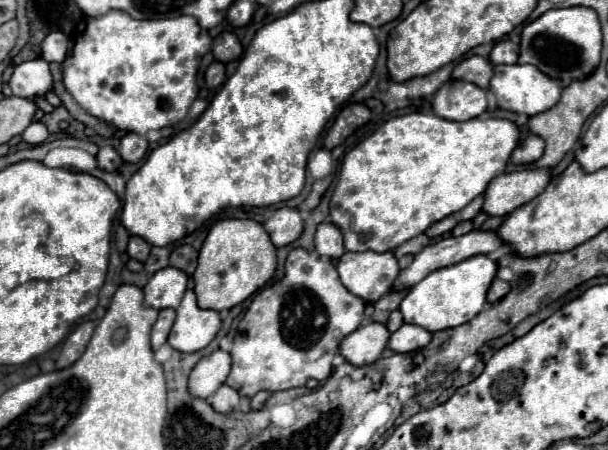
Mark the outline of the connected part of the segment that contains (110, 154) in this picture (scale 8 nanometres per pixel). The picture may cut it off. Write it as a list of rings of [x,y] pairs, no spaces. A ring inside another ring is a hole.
[[[105,145],[105,147],[99,149],[99,153],[97,153],[97,167],[99,169],[103,169],[103,171],[115,171],[121,163],[123,163],[123,159],[121,159],[121,155],[113,147]]]

